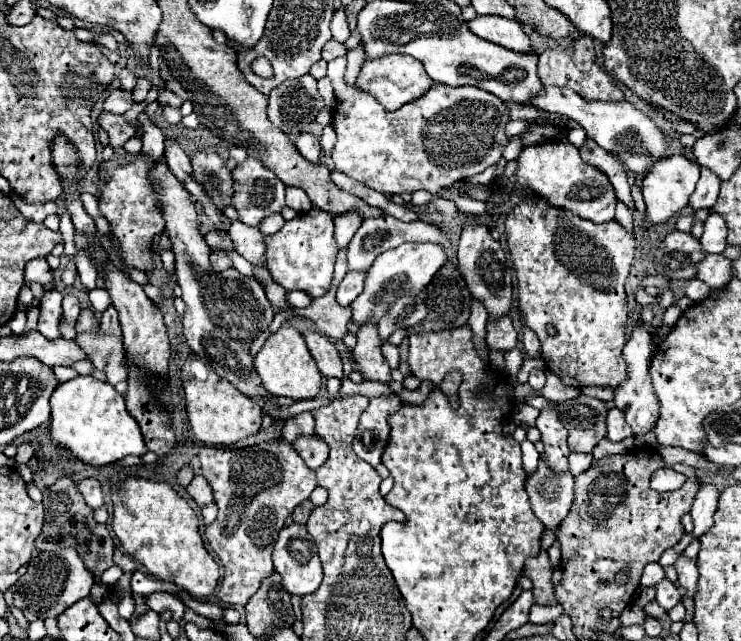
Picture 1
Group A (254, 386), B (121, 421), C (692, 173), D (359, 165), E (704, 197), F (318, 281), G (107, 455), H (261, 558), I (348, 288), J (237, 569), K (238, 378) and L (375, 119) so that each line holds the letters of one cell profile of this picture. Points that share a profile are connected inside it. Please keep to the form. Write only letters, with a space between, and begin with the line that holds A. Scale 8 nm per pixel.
A K
B G
C
D L
E
F
H J
I

